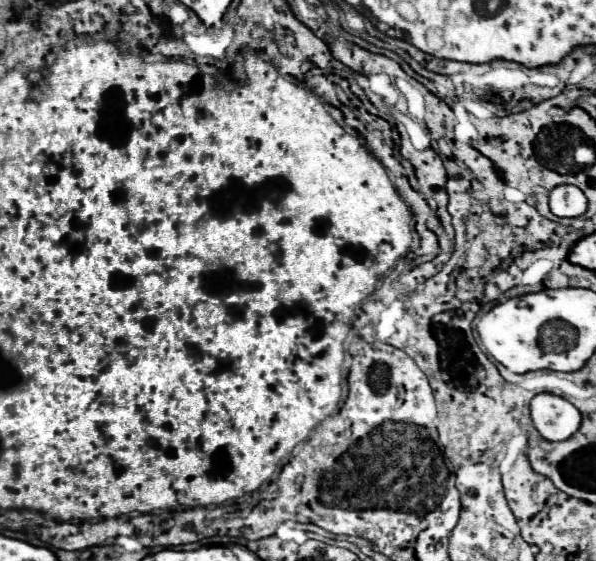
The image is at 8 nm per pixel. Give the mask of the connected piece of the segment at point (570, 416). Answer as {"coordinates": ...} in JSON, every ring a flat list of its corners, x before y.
{"coordinates":[[539,393,531,399,529,409,533,425,549,441,565,441,579,429,579,413,559,395]]}

